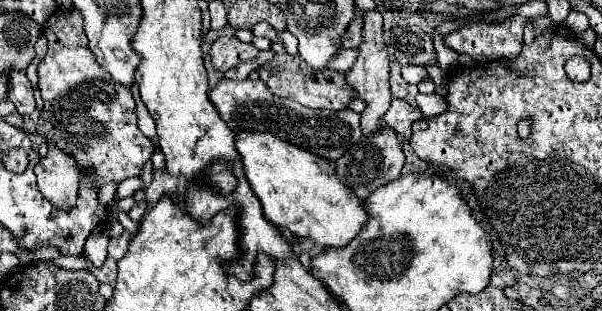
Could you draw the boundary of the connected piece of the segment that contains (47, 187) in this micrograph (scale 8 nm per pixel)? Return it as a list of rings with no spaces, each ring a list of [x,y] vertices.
[[[48,142],[50,150],[40,162],[36,164],[34,172],[38,178],[38,188],[42,196],[52,202],[58,210],[72,210],[78,200],[78,184],[80,184],[80,170],[68,154],[60,154],[56,146]]]

